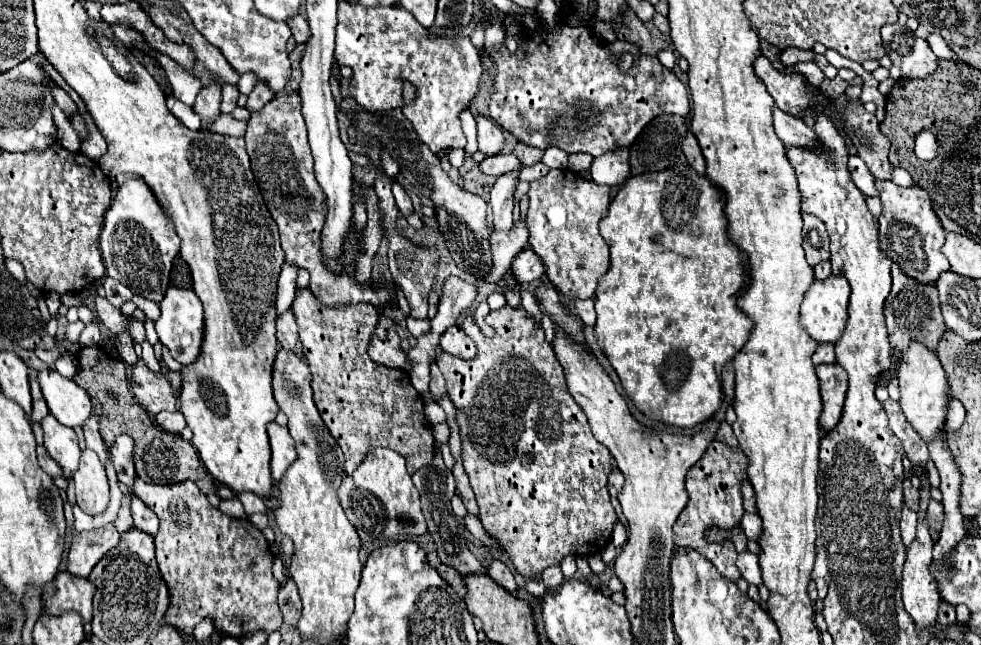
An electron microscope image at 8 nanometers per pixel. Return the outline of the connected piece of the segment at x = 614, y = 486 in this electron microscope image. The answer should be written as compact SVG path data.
M614 468L612 476L610 476L610 480L608 480L610 496L618 496L618 492L622 490L622 486L624 486L624 474L622 474L618 468Z

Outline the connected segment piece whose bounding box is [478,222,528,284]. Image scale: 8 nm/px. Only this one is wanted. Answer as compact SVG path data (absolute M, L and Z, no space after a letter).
M524 222L514 224L510 232L492 232L490 234L490 252L492 252L492 268L478 282L494 284L506 276L510 270L512 258L528 244L528 232Z

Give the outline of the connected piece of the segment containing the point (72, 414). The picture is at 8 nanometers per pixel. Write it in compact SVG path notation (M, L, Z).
M44 370L38 374L42 394L50 412L64 426L82 426L92 416L90 396L74 380L64 378L56 370Z

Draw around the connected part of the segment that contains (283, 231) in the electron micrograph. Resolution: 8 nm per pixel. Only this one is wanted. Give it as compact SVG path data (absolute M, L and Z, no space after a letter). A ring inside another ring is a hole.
M298 92L276 96L262 110L252 112L244 138L248 156L252 160L254 178L258 180L264 202L280 228L280 240L282 250L286 252L286 260L310 272L310 290L314 292L314 296L318 296L318 300L322 300L324 304L388 304L388 290L360 286L350 276L342 276L342 280L338 280L338 276L330 276L330 272L322 268L322 260L318 260L318 232L322 232L322 224L326 218L326 196L314 176L314 158L306 140L308 128L304 124L304 116L300 114Z

